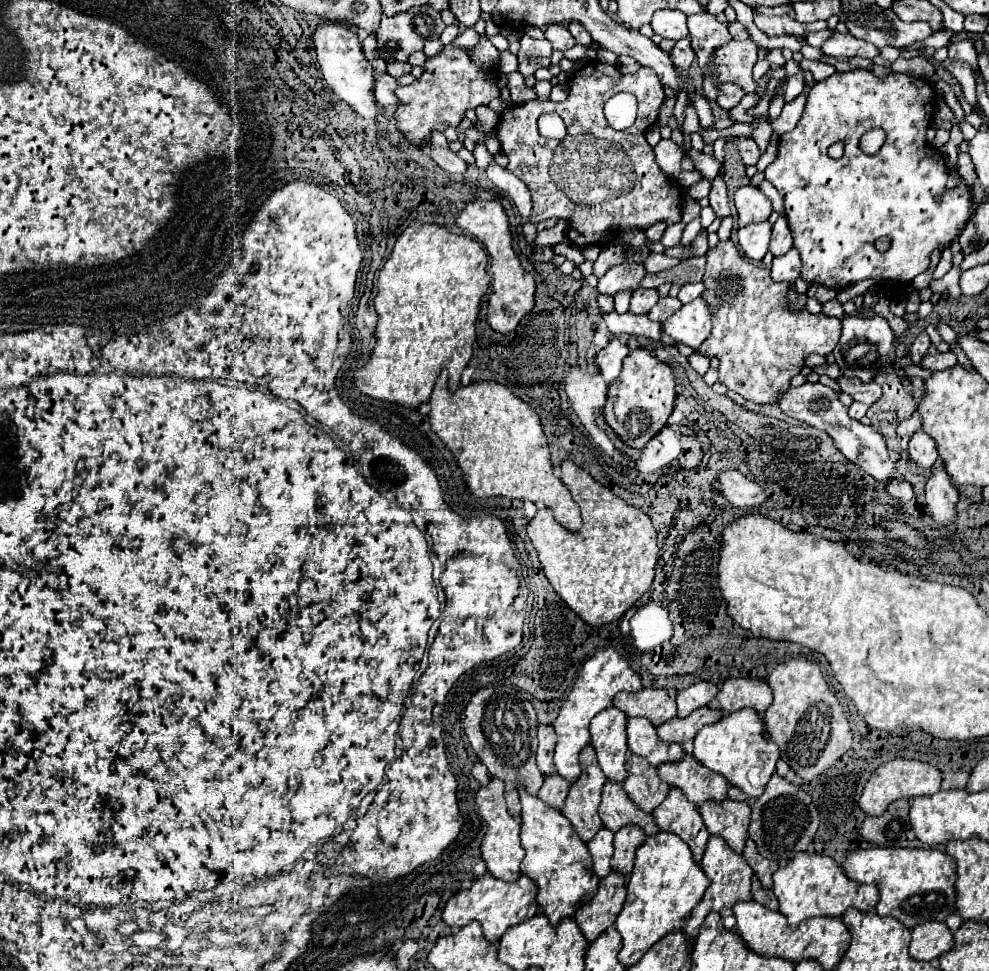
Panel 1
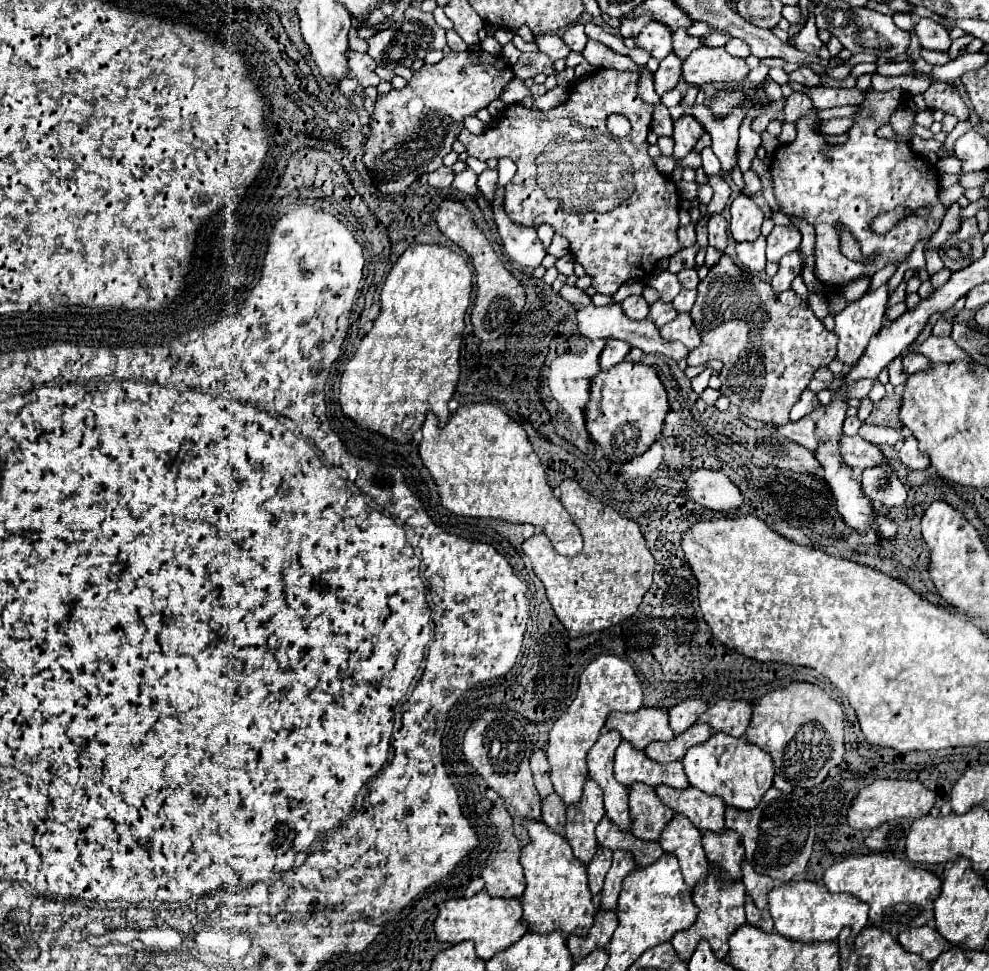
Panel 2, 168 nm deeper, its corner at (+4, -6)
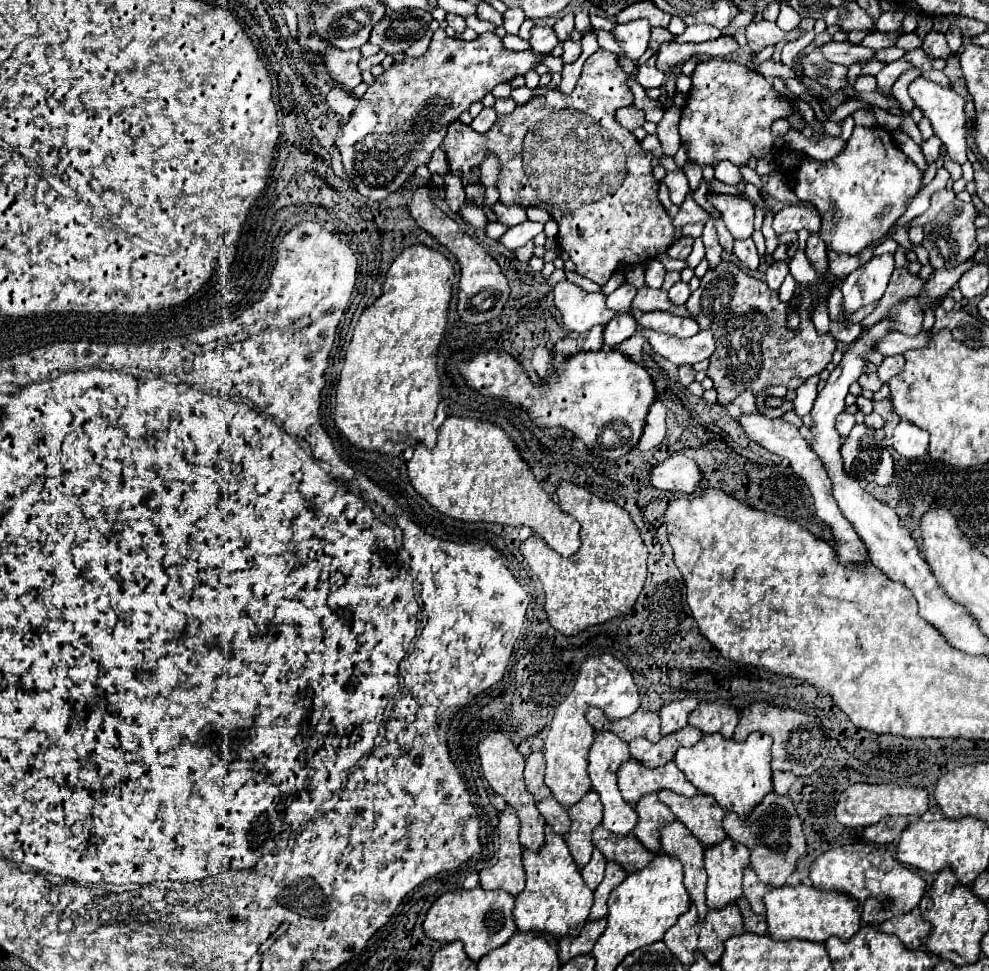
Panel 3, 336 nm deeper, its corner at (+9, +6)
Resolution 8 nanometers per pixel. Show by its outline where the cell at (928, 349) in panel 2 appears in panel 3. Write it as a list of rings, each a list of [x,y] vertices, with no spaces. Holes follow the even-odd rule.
[[[923,330],[919,336],[907,336],[907,334],[899,334],[899,332],[891,332],[885,338],[881,338],[877,342],[877,350],[883,356],[895,356],[895,354],[903,354],[911,348],[923,348],[929,346],[931,342],[931,334],[929,330]]]

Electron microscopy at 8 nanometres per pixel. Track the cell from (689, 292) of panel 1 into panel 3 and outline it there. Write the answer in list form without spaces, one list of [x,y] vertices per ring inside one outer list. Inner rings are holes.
[[[677,282],[677,284],[673,284],[673,288],[669,290],[669,298],[671,298],[671,302],[675,302],[675,304],[685,304],[685,300],[689,298],[689,294],[691,294],[691,288],[689,288],[689,284],[685,284],[685,282]]]

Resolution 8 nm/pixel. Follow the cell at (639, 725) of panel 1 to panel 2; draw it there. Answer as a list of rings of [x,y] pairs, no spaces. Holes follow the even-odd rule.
[[[622,742],[616,750],[614,778],[626,788],[630,788],[634,782],[642,782],[652,788],[660,784],[678,790],[688,788],[688,778],[682,770],[682,762],[652,762],[642,750],[632,750],[628,742]]]

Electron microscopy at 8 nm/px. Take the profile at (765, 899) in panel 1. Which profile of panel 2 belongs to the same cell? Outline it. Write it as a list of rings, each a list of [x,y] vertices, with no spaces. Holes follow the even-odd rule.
[[[746,898],[746,922],[754,928],[760,928],[766,934],[774,932],[774,922],[770,918],[770,912],[768,910],[758,910],[750,898]]]

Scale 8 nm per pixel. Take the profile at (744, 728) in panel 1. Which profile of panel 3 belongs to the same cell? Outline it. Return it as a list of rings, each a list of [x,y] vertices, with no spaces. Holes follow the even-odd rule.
[[[753,732],[747,740],[727,740],[721,734],[705,734],[695,746],[679,748],[675,760],[679,770],[685,772],[687,780],[705,794],[711,794],[723,810],[733,810],[745,818],[751,808],[771,792],[771,736]]]

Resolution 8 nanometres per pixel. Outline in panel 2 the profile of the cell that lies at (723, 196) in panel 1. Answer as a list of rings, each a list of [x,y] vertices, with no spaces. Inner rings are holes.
[[[714,214],[708,220],[708,240],[710,240],[712,248],[724,252],[724,248],[726,248],[726,220],[720,214]]]

